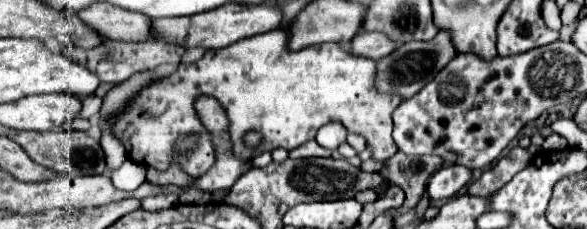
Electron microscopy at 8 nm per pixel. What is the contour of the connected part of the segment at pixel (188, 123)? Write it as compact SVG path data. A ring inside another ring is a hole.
M278 28L238 40L228 48L206 50L204 58L194 64L180 64L174 74L156 80L136 96L134 104L116 118L114 136L124 144L130 160L154 166L156 170L168 170L176 164L188 176L196 178L214 164L210 134L200 124L194 110L194 100L204 94L218 98L226 110L230 140L238 158L252 160L260 152L278 146L292 150L312 140L320 126L338 120L346 124L348 132L366 138L368 146L374 148L376 160L388 160L398 152L392 140L390 114L404 98L390 92L378 92L374 84L378 76L376 66L376 60L354 56L340 44L320 44L298 52L288 50L288 30ZM248 132L262 134L262 142L258 146L248 146L244 142L244 134ZM186 134L198 138L196 146L178 152L176 140Z

